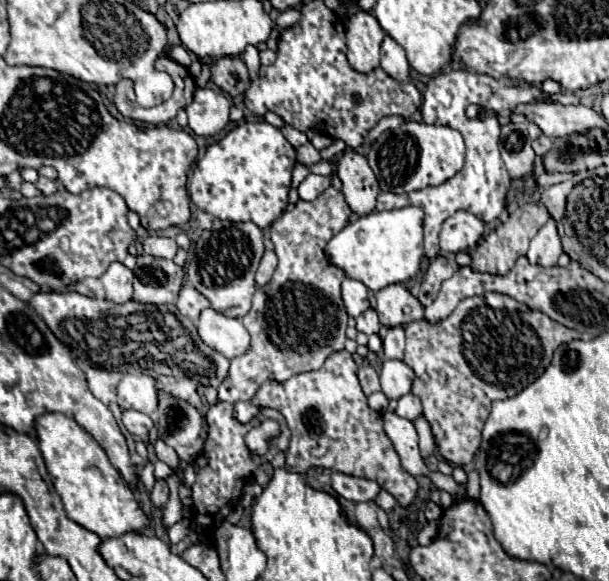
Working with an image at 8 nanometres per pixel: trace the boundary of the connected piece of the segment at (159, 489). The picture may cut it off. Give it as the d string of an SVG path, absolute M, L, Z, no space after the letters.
M157 480L155 488L151 490L151 502L155 506L163 506L167 502L167 496L169 496L169 488L167 488L165 480Z

